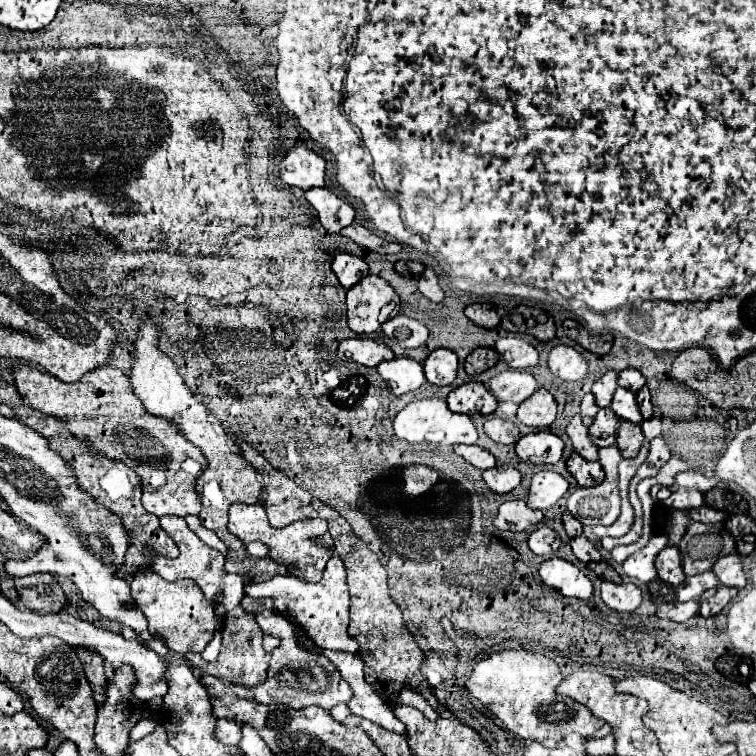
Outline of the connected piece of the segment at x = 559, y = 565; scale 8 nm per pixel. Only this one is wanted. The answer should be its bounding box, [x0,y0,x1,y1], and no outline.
[540,558,592,600]

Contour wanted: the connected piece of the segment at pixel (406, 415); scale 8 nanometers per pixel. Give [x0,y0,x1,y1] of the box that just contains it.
[394,398,478,446]

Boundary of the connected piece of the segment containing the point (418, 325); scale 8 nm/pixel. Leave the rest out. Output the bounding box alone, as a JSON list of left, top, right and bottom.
[382,314,428,348]

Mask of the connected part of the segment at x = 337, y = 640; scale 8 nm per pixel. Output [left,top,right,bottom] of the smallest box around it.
[244,554,358,652]

